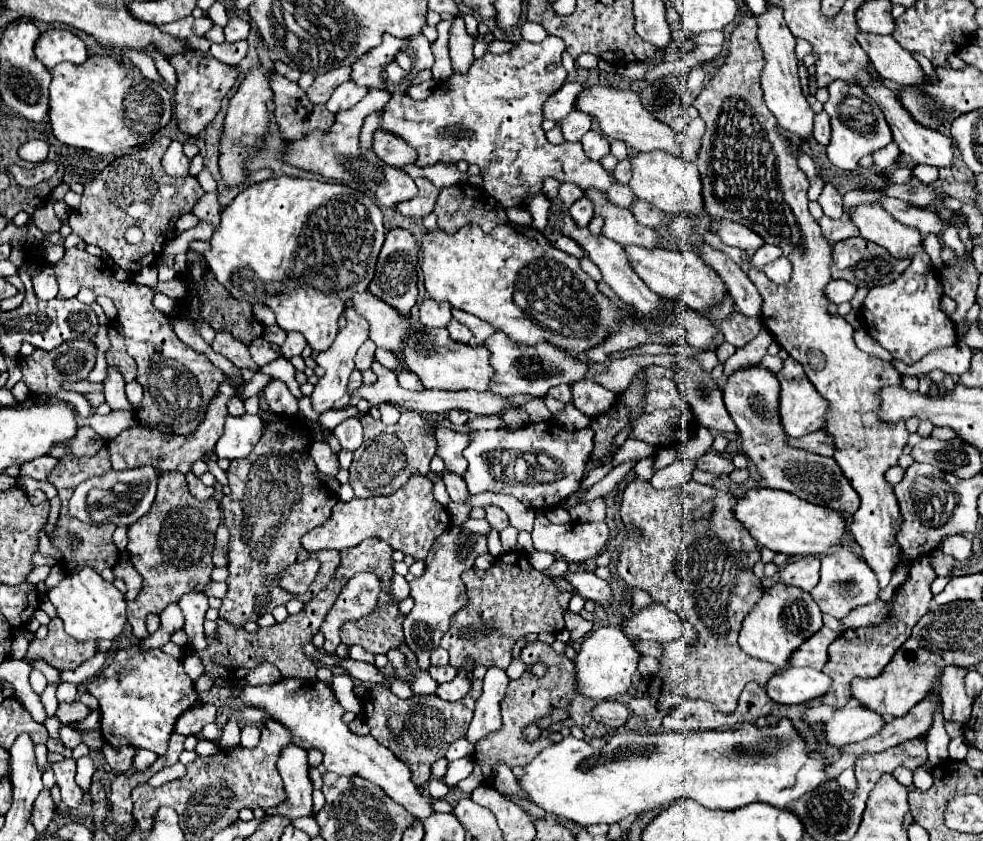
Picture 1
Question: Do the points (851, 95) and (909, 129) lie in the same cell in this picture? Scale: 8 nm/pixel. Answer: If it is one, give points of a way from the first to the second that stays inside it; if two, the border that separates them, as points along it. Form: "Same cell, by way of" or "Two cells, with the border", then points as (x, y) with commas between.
Two cells, with the border (865, 89), (865, 92), (872, 96), (877, 106), (882, 110), (890, 126), (893, 141)

